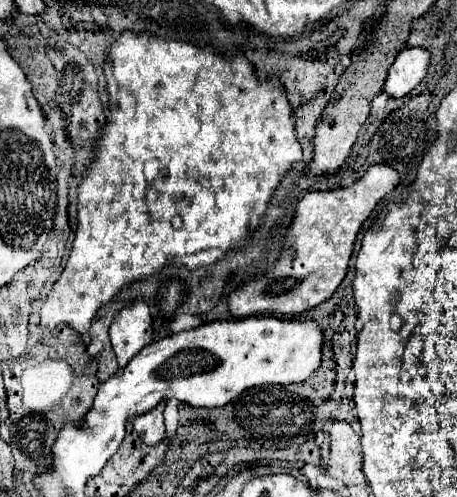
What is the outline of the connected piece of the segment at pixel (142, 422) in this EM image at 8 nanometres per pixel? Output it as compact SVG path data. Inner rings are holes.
M158 404L152 412L144 414L144 416L136 416L132 420L134 430L138 432L138 436L142 438L144 444L154 446L158 442L164 440L166 436L166 426L164 426L164 406L166 404Z

